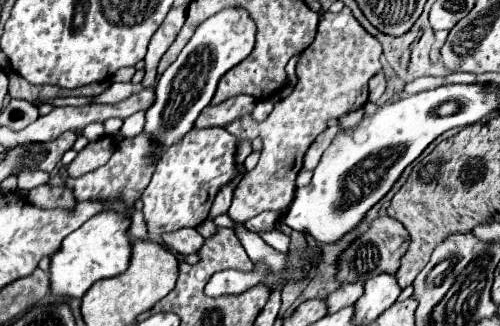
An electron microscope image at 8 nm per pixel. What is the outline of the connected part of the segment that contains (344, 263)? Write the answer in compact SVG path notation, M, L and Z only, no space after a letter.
M380 215L374 225L366 231L366 235L362 235L342 257L340 257L340 271L338 271L338 281L342 283L354 283L354 281L364 281L370 279L374 275L380 273L388 273L388 271L396 271L400 267L400 259L402 255L408 251L408 231L404 229L404 225L398 219L392 219L388 215Z

